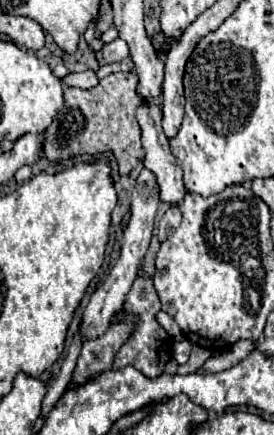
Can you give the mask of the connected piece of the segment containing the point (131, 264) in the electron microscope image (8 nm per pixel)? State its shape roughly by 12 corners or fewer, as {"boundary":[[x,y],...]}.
{"boundary":[[142,170],[120,260],[92,294],[82,342],[108,330],[148,250],[158,184]]}

